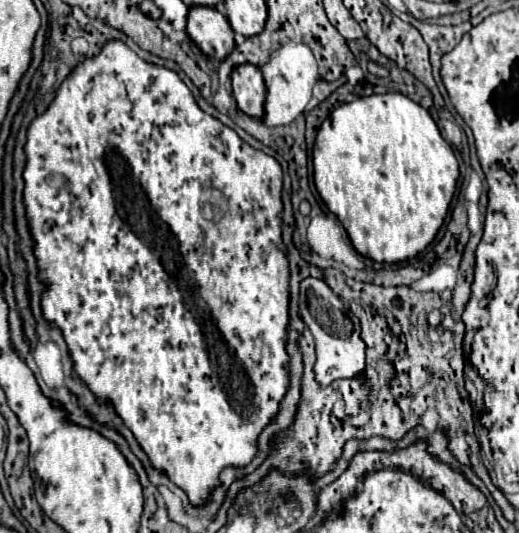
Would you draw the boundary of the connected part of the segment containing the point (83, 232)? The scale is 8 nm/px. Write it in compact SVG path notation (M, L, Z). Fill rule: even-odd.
M105 42L105 46L101 48L101 52L93 58L85 58L85 62L81 62L81 66L77 66L77 70L73 70L73 74L69 74L69 78L65 78L61 82L61 86L55 92L55 98L51 100L51 104L47 106L47 110L41 116L35 116L33 122L27 128L27 142L23 146L25 150L25 170L23 170L23 180L25 180L25 190L23 190L23 204L25 204L25 216L29 222L29 232L35 240L35 248L33 252L37 254L37 268L39 268L39 280L41 284L45 284L47 288L41 294L41 310L43 310L43 320L53 324L55 328L61 330L65 344L69 348L71 360L73 360L73 370L75 374L81 378L81 382L97 396L99 404L113 404L117 416L125 422L125 426L133 432L133 436L137 438L139 446L143 448L143 452L147 454L151 466L159 472L165 472L169 476L169 480L173 484L177 484L189 498L189 502L193 506L205 506L211 500L211 492L213 488L221 486L219 474L221 470L233 466L233 468L245 468L251 464L253 460L253 450L257 450L257 438L261 434L263 428L267 428L275 416L279 414L279 404L285 398L291 378L289 378L289 354L287 354L287 338L289 338L289 256L287 256L287 246L283 242L283 200L281 200L281 190L283 190L283 168L281 164L273 158L267 156L261 150L251 148L247 142L243 142L239 138L239 134L235 130L231 130L229 126L225 126L221 120L205 114L191 90L185 86L185 82L179 78L177 72L165 68L165 66L157 66L151 62L141 60L129 46L125 46L125 42Z

